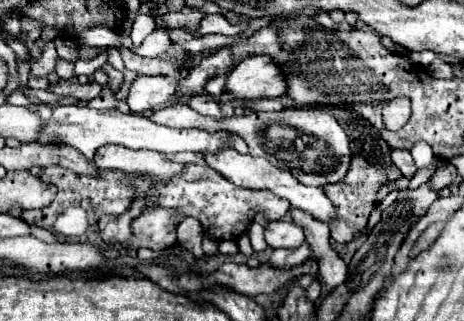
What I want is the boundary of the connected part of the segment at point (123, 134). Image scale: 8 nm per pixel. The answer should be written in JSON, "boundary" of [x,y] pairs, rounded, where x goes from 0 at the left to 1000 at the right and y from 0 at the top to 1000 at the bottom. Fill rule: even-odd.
{"boundary":[[[121,330],[112,368],[99,380],[103,417],[138,417],[138,449],[172,467],[190,505],[203,505],[207,461],[224,449],[263,449],[284,467],[341,467],[358,480],[379,474],[435,474],[435,480],[466,480],[483,461],[496,461],[491,442],[504,424],[500,411],[470,405],[444,411],[435,399],[362,399],[323,380],[310,355],[263,355],[250,336],[237,343],[198,343],[198,336],[168,336],[168,330]]]}

